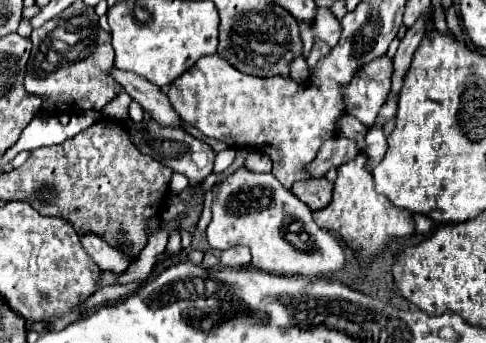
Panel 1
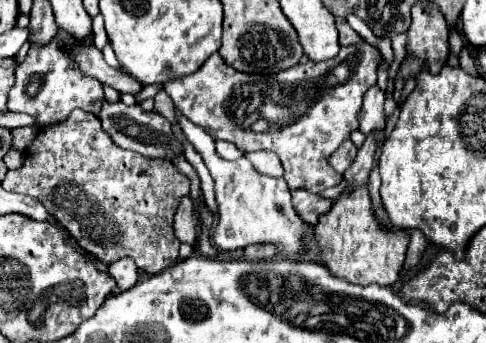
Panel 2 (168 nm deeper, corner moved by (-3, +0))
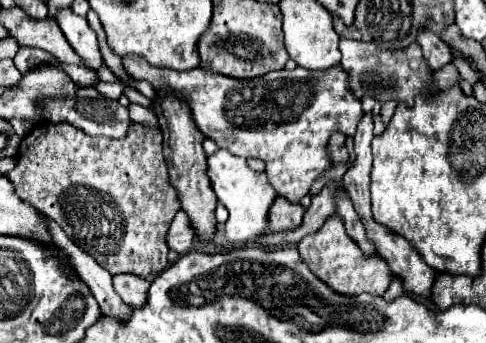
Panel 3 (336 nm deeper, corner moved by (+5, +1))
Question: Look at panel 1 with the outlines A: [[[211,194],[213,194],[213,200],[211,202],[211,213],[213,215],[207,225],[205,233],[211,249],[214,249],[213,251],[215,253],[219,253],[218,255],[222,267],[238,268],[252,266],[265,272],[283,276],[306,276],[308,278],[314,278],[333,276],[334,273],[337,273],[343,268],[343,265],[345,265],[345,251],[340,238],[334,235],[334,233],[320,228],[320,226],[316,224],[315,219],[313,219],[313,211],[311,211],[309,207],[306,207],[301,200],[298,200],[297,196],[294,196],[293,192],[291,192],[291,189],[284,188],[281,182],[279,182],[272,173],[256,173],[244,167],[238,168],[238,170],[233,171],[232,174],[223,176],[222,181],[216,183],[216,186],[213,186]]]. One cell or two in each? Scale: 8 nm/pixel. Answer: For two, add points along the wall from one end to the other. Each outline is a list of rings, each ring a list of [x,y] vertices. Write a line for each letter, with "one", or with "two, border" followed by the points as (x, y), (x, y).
A: two, border (218, 252), (233, 245), (244, 245), (250, 251), (251, 265)

